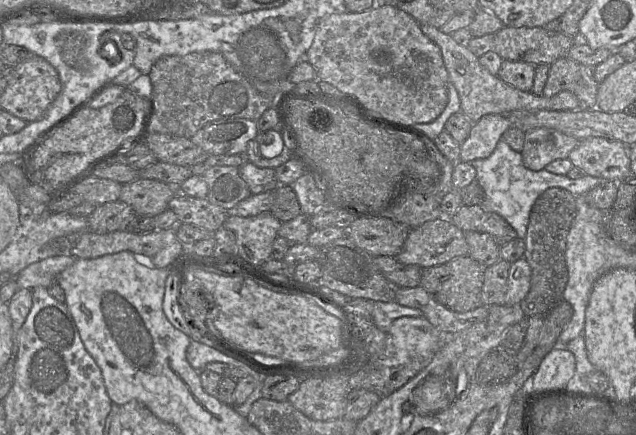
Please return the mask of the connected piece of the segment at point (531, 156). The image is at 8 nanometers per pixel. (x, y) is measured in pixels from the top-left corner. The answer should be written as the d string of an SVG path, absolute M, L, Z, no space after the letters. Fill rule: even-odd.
M535 128L525 132L521 156L532 171L541 171L552 161L567 159L579 140L550 128Z

